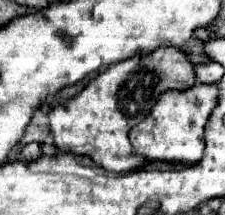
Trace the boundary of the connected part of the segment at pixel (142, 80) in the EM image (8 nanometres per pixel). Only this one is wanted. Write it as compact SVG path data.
M170 44L152 54L138 52L132 58L108 66L78 96L48 112L54 144L60 152L86 154L110 172L132 172L144 164L144 158L138 158L132 150L128 140L130 128L150 114L162 92L172 88L186 90L192 84L196 84L196 72L184 50Z

